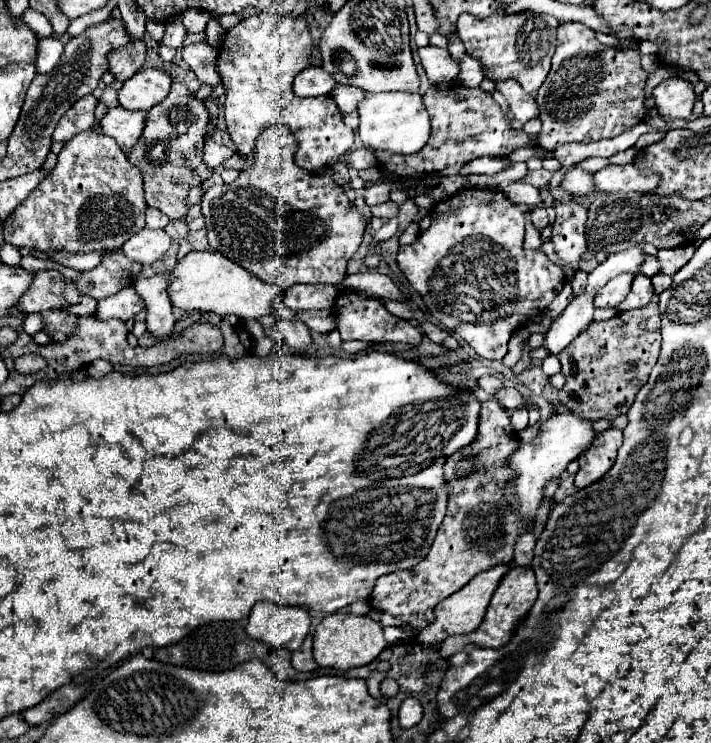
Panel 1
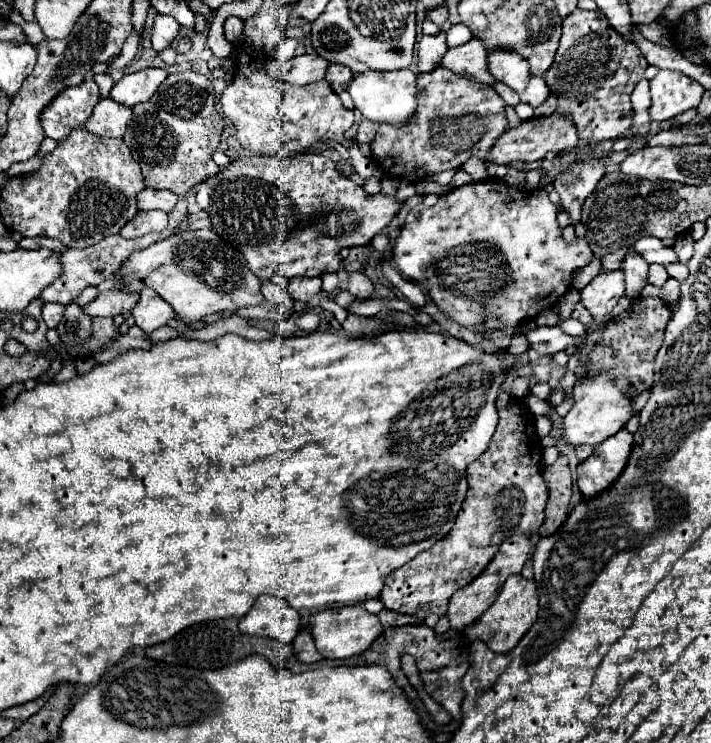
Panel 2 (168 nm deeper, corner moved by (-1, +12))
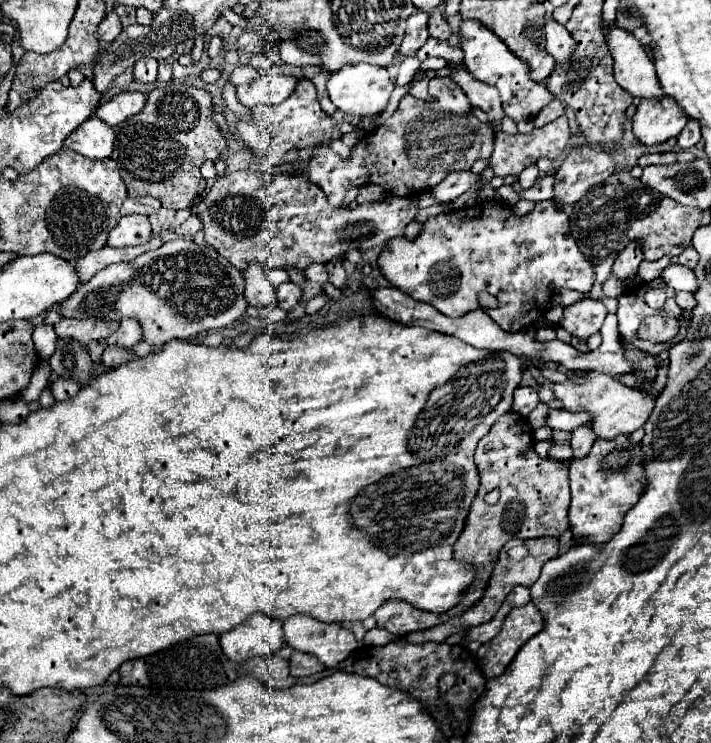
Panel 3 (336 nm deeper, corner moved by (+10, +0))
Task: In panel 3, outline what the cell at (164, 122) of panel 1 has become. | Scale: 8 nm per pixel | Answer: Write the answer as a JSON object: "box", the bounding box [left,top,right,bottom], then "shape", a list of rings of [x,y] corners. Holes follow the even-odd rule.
{"box":[110,82,228,210],"shape":[[[176,82],[154,88],[146,98],[144,110],[114,128],[116,142],[110,158],[118,164],[128,196],[154,196],[164,208],[172,210],[194,206],[206,192],[200,166],[206,160],[216,162],[228,150],[212,114],[212,98],[202,88]]]}

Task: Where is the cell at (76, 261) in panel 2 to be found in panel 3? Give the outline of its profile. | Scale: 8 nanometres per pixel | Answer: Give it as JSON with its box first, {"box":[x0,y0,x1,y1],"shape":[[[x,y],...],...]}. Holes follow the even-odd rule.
{"box":[76,234,164,282],"shape":[[[154,234],[148,242],[140,244],[140,246],[128,246],[128,248],[110,248],[110,246],[104,246],[96,252],[88,252],[84,258],[80,258],[76,262],[76,270],[80,274],[80,282],[88,282],[96,272],[100,272],[102,268],[110,266],[110,264],[116,264],[116,262],[130,262],[134,258],[138,258],[140,254],[144,252],[150,252],[150,250],[156,250],[160,248],[164,242],[158,234]]]}

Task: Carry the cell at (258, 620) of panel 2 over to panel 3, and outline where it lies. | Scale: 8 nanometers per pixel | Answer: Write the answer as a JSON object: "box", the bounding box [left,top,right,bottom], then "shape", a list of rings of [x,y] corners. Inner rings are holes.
{"box":[220,612,284,662],"shape":[[[256,612],[236,628],[220,634],[220,646],[232,662],[276,654],[284,644],[282,622]]]}

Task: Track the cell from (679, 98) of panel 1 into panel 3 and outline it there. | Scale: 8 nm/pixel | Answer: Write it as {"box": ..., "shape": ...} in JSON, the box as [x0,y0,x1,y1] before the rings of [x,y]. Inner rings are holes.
{"box":[632,96,688,146],"shape":[[[664,96],[664,100],[640,100],[632,118],[632,132],[640,144],[656,146],[682,132],[688,118],[680,112],[680,106]]]}

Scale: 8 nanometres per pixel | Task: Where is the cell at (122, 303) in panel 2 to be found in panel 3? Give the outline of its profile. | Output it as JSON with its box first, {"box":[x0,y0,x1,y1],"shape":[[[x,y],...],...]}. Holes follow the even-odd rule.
{"box":[54,320,118,344],"shape":[[[60,320],[54,330],[60,338],[72,338],[80,344],[88,342],[102,342],[106,340],[112,332],[116,332],[118,322],[108,322],[108,320]]]}

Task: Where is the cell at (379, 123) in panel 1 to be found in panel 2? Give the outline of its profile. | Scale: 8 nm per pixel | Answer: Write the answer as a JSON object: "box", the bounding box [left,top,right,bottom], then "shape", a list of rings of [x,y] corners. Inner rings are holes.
{"box":[349,72,417,124],"shape":[[[363,72],[353,74],[353,82],[349,88],[349,94],[355,102],[355,108],[371,122],[377,124],[405,124],[417,114],[417,76],[407,72]]]}

